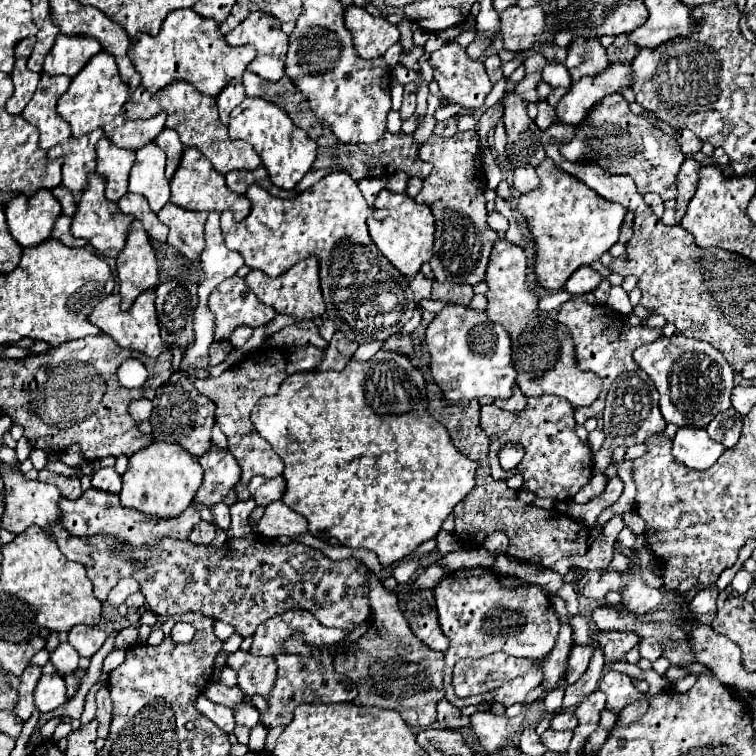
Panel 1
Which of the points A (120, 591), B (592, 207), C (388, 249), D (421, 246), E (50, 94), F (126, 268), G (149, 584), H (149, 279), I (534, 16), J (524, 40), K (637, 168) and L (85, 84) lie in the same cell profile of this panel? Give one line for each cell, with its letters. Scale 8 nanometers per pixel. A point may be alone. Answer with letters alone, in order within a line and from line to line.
A
B
C D
E
F H
G
I J
K
L

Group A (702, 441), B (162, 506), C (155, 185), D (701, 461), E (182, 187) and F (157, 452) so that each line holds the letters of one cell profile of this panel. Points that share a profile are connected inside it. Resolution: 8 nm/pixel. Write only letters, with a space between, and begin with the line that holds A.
A D
B F
C
E

